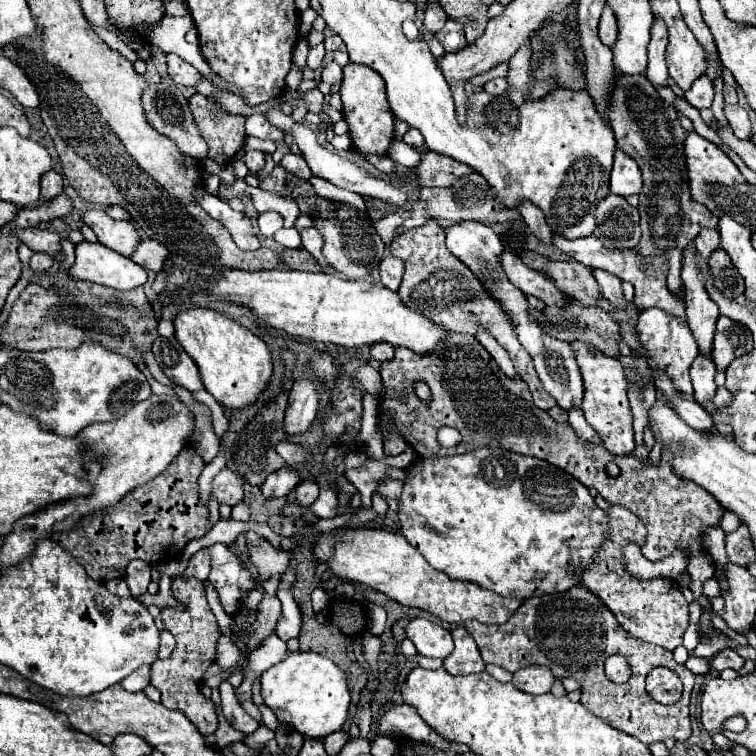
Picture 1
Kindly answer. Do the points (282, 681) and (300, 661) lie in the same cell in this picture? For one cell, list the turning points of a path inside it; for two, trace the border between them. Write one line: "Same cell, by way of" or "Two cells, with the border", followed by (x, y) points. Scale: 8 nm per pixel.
Same cell, by way of (288, 669)

